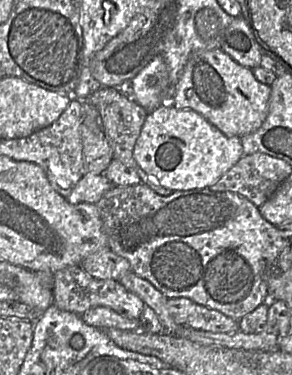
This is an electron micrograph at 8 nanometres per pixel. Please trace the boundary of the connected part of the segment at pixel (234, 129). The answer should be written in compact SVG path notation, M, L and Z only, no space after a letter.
M222 49L192 53L178 81L171 104L193 110L227 136L250 134L258 130L268 114L270 85L259 82L252 69L240 65Z

